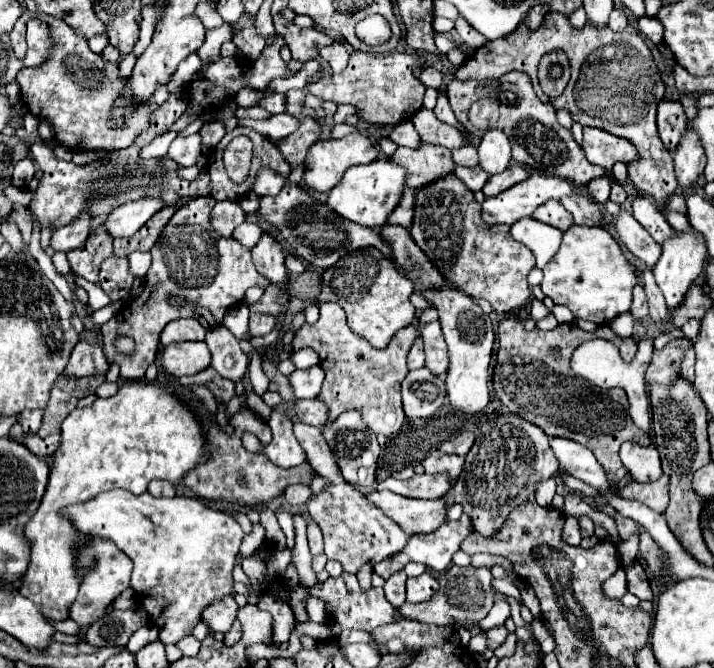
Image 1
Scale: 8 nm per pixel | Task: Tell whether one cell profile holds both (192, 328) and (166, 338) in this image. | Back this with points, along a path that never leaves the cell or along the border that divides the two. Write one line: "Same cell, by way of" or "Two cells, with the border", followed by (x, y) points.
Same cell, by way of (179, 331)

